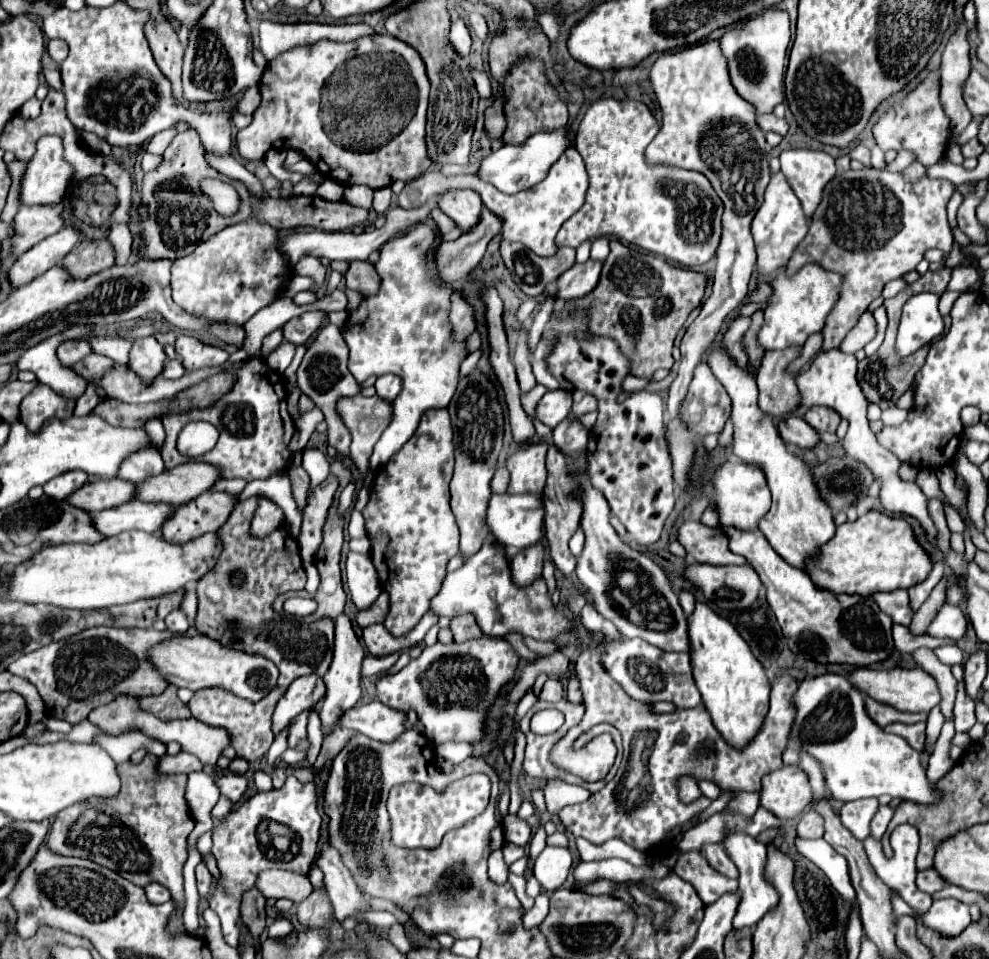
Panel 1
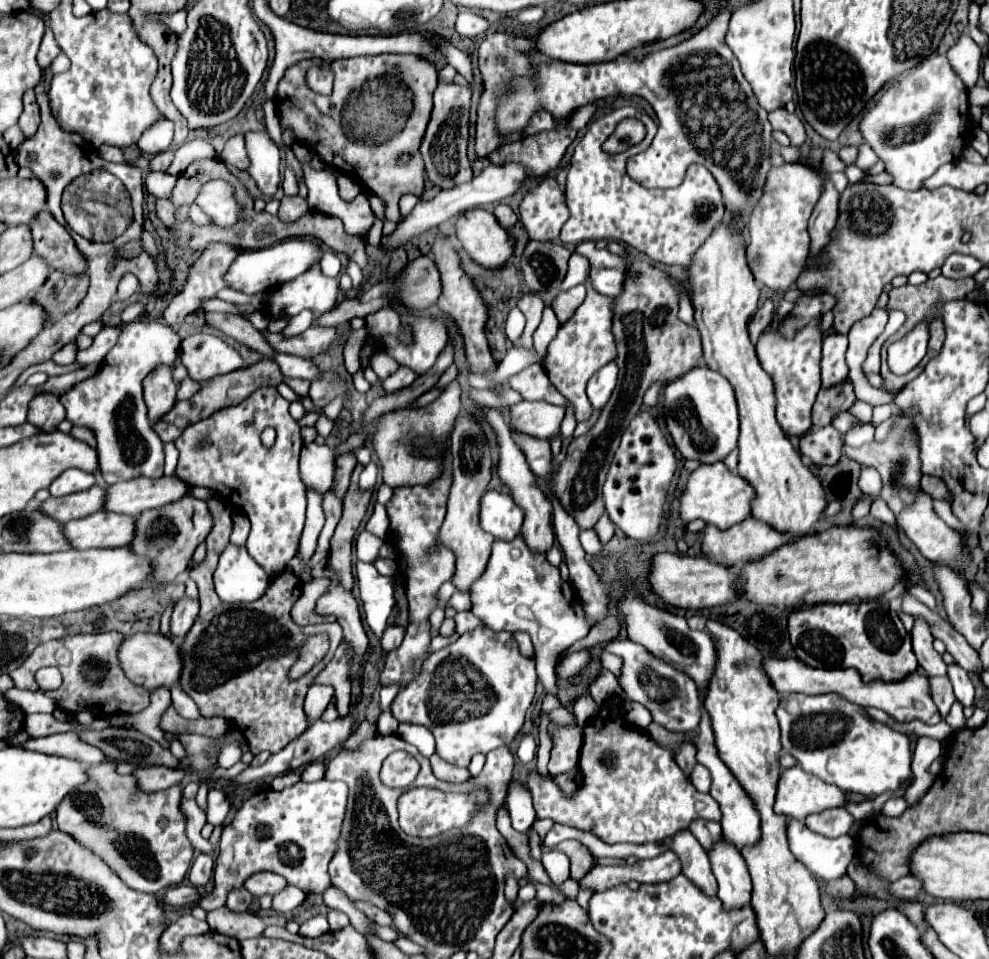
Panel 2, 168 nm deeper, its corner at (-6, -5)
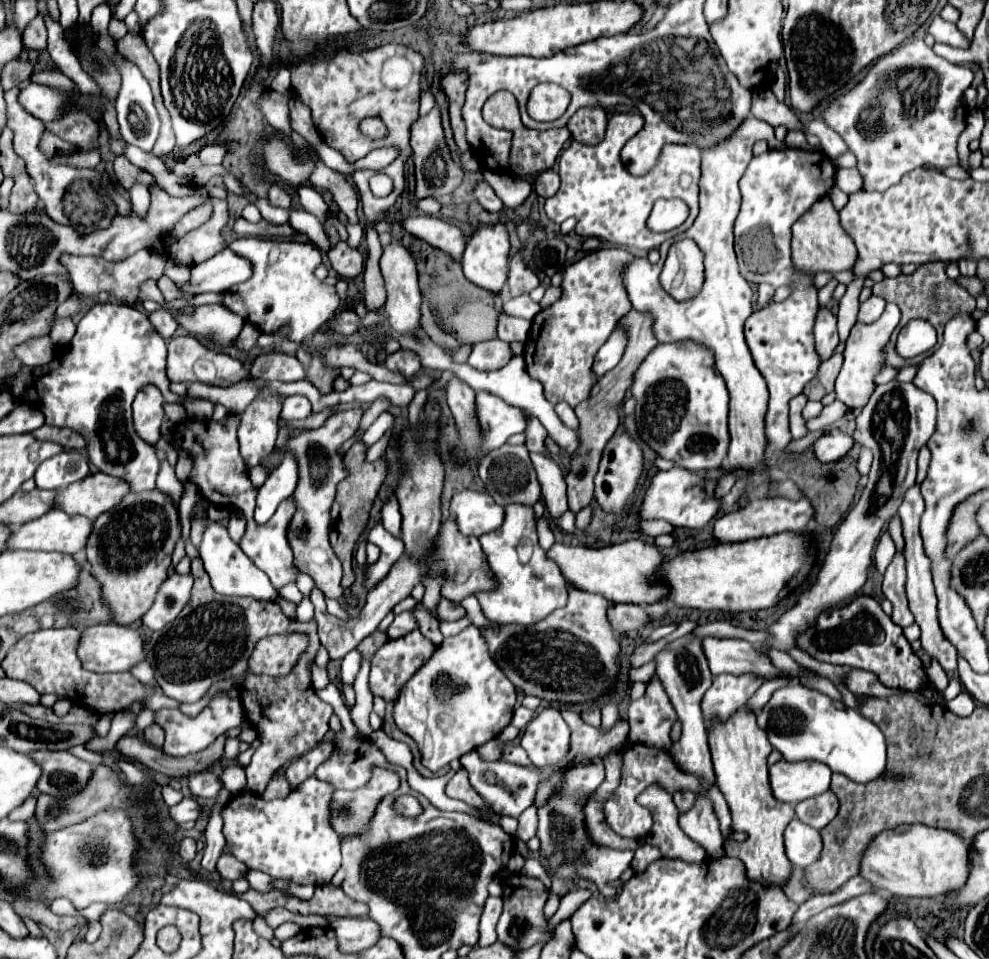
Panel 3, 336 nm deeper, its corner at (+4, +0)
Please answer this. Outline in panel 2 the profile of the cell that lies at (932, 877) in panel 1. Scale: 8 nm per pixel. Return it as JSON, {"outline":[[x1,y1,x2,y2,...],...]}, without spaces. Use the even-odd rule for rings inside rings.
{"outline":[[906,875,906,877,898,879,898,881,892,881,886,887,886,891,888,891,888,895,898,897,898,899,912,899,922,891,922,885,912,875]]}

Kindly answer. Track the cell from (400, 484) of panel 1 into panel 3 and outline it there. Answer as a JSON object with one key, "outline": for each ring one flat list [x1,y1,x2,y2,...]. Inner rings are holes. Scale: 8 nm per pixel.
{"outline":[[412,630,412,634,406,634,398,640,388,640,372,658,372,670,370,670,370,690,376,696,382,696,386,702,394,702,402,686,412,678,412,674,430,658,430,654,436,650,436,646,426,640,420,630]]}

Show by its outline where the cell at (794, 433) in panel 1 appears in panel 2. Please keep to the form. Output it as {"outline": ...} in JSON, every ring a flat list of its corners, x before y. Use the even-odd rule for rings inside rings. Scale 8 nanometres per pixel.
{"outline":[[834,427,810,429,800,439,800,453,810,457,816,465,836,465,842,457,844,439]]}

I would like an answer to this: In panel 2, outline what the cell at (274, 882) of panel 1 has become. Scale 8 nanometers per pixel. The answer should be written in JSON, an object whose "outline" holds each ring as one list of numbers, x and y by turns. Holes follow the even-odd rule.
{"outline":[[254,873,250,875,246,881,244,881,244,887,256,895,256,897,262,897,264,893,278,893,280,889,286,887,286,881,280,877,280,875,274,875,274,873]]}

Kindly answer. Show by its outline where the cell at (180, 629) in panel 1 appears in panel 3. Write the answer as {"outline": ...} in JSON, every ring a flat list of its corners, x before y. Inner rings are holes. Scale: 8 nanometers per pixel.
{"outline":[[172,572,160,586,152,608,142,616,142,624,150,630,162,630,168,622,174,622,180,610,188,604,192,590,192,576,178,576]]}

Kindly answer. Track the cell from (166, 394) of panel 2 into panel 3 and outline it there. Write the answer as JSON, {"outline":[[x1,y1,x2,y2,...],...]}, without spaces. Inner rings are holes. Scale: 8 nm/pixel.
{"outline":[[144,386,134,400,134,428,148,444,160,438,160,424,164,420,164,396,156,386]]}

